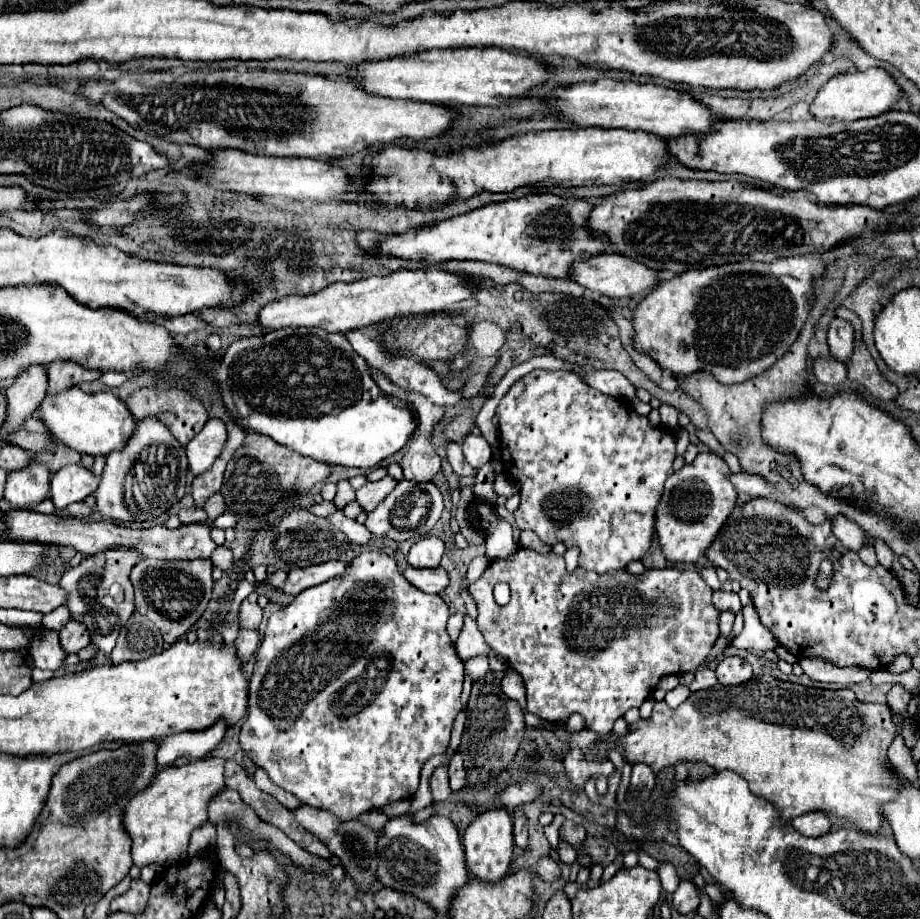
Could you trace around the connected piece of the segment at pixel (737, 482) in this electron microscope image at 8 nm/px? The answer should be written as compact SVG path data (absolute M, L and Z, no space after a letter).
M737 472L737 474L731 474L731 480L739 492L745 492L749 496L773 496L773 486L761 476Z

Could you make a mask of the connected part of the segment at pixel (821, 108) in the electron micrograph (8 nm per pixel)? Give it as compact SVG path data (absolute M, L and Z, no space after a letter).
M871 68L865 72L845 72L833 76L821 90L815 94L815 98L809 104L809 110L815 118L823 122L853 122L861 118L871 118L881 112L887 112L893 108L893 104L901 98L899 84L881 68Z

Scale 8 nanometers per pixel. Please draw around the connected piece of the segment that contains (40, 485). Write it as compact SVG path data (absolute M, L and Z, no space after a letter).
M33 458L29 466L9 472L5 482L5 500L17 508L37 504L49 494L49 468Z

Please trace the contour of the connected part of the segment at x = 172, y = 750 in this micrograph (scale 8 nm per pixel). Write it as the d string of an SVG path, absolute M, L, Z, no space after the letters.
M221 720L203 732L185 732L185 734L173 734L161 738L157 744L157 766L169 766L177 758L189 758L197 760L209 754L225 736L225 724Z

